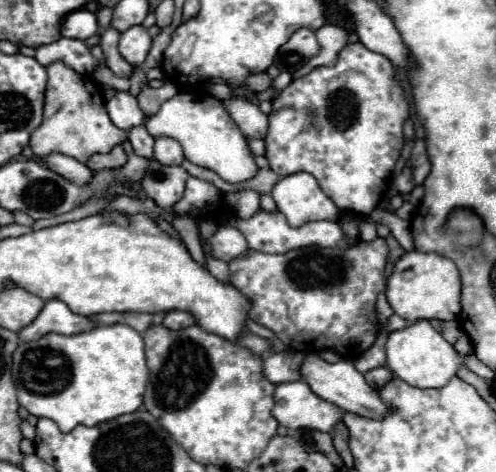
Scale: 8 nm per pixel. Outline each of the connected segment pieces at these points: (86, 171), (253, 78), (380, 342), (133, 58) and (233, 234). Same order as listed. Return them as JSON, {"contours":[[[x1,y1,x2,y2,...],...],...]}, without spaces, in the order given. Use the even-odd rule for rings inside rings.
{"contours":[[[51,153,45,159,45,163,49,169,59,173,67,181,73,181,75,185,85,185,85,181,93,181,93,171,73,157,67,157,61,153]],[[255,73,255,75,249,75,249,77,243,81,243,85,247,85,251,91,259,93,259,91,269,89,269,87,271,87,271,81,273,81,273,79,271,79,267,73]],[[381,329,373,347,367,349,357,361,355,361,355,369,361,371,361,373,367,373,369,369,375,369,375,367,381,367,385,365,385,337,387,337,387,331]],[[143,25,131,27,125,33,121,33,119,51,131,65,141,65,151,49,151,35]],[[219,227,215,231,215,235,211,237,209,245,211,245,213,255,227,263,249,253,249,245,247,245,245,237,241,235,241,231,233,229,233,227]]]}

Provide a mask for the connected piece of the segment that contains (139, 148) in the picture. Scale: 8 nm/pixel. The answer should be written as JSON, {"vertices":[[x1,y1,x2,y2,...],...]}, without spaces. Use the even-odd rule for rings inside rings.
{"vertices":[[137,125,137,127,129,129,129,141,131,141,131,145,133,145,137,155,147,157,147,159,153,157,153,143,155,143,155,139,147,133,147,129,143,125]]}

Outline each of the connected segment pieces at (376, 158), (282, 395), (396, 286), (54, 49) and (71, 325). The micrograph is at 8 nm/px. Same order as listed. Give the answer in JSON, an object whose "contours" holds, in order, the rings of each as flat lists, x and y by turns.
{"contours":[[[349,43,341,53,339,53,339,59,335,65,331,67,315,67,309,75,301,77,301,79,295,79,283,93,279,93,279,97,273,99,273,111,269,113,269,131,267,131,267,137,265,137,265,157,271,165,271,169,281,175,281,177,287,177,287,175,293,175,293,173,299,173,299,171,305,171,305,173,311,173,317,183,321,185,323,193,343,211,355,211,359,215,369,215,379,203,381,199,385,197,387,189,389,189,389,181,391,181,391,175,393,175,393,169,401,157,401,149,403,149,403,123,405,119,409,117,409,107,407,107,407,101,403,97,403,87,395,81,395,67,393,63,379,55,379,53,373,53,369,51,365,45,361,43]],[[301,379,293,383,281,383,275,389,273,417,287,429,319,429,331,431,341,419,343,409,315,395,311,387]],[[417,249,405,251,393,267,385,295,391,309,405,321,417,319,453,321,461,313,459,271,451,259,445,259,437,253,421,253]],[[59,39,55,43,49,43,49,45,41,45,37,47,37,55,35,59,47,67,55,61,63,61,65,65,69,65,71,69,75,69,77,73,85,75,85,73,91,73,95,69,95,59,89,51,89,47,79,41,79,39]],[[53,299,53,301,47,301,41,313,33,319,33,323,21,329,17,335,21,341,37,341,37,337,43,337,45,333,55,331,55,333,73,335,73,333,87,331,91,327,95,325,89,317,73,313,63,301]]]}

